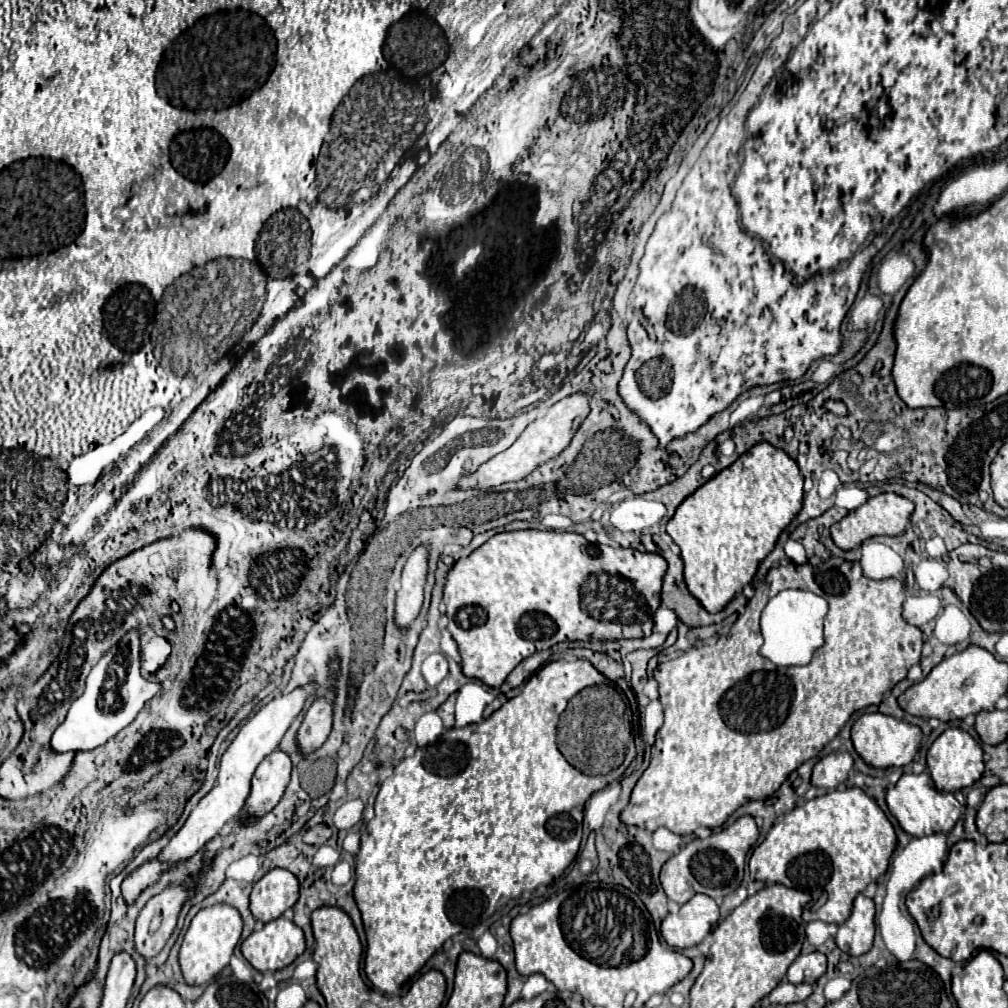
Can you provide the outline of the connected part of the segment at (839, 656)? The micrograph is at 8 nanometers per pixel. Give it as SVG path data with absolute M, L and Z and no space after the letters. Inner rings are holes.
M828 559L820 565L774 565L756 589L756 595L748 601L744 615L732 625L730 635L720 635L714 645L692 647L682 655L660 663L654 671L660 703L664 707L664 725L656 733L650 767L638 779L620 819L626 825L648 831L668 827L672 833L690 835L698 827L722 827L740 805L752 799L766 799L778 791L792 771L816 757L824 745L840 733L854 711L868 705L880 705L884 693L902 681L908 669L920 661L924 643L922 631L904 621L904 599L906 589L898 579L868 579L862 575L858 561ZM790 587L814 591L830 603L824 627L826 643L816 649L812 661L804 667L776 667L772 661L758 655L762 647L758 625L760 613L772 595Z

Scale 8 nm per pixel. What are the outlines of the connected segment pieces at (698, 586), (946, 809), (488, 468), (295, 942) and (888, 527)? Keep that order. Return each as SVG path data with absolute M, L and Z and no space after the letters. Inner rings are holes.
M758 443L678 505L666 531L682 551L690 593L708 613L722 611L752 581L760 561L802 509L802 483L804 477L786 451Z
M922 771L920 775L904 773L900 777L900 781L894 787L888 789L886 801L888 801L890 813L896 817L900 827L914 837L932 835L932 833L938 833L938 831L950 833L952 827L962 817L962 811L964 811L964 807L956 801L956 797L952 793L942 793L934 787L928 771Z
M574 393L570 397L564 397L562 401L552 405L544 417L538 417L536 421L532 421L506 451L502 451L502 453L494 455L492 459L488 459L486 463L482 463L474 473L462 475L458 487L462 491L466 491L466 489L492 489L492 487L508 483L508 481L524 479L536 467L540 467L548 459L554 459L556 455L560 455L570 445L572 435L576 433L580 423L586 419L588 411L590 411L588 395Z
M284 915L268 921L242 943L242 955L254 969L278 971L290 965L306 949L304 931Z
M880 493L876 497L870 497L864 505L860 505L858 509L850 511L844 519L840 519L838 523L834 523L830 527L830 533L832 533L832 539L834 543L844 549L844 551L850 551L854 547L860 547L862 541L866 541L868 537L876 537L876 535L900 535L908 521L910 521L910 515L914 511L914 503L902 495L896 495L896 493Z

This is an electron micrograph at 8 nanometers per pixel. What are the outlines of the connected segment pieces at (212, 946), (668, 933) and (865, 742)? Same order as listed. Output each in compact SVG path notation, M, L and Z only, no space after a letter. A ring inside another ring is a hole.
M218 903L212 907L200 909L190 921L190 927L180 947L180 967L186 983L204 985L212 977L216 977L230 963L230 957L234 953L234 947L240 935L242 935L242 917L232 905Z
M698 893L688 903L684 903L678 913L670 913L662 921L662 935L670 947L694 947L702 943L706 933L716 927L718 917L720 911L716 901Z
M864 713L852 727L852 743L858 755L872 767L904 767L912 763L922 743L922 731L916 725L904 723L902 719L884 713Z

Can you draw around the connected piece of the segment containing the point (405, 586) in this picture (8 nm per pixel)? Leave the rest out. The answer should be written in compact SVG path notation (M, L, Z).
M424 545L414 549L402 571L400 589L396 593L396 615L394 615L394 621L402 631L412 625L412 621L418 617L422 609L422 591L428 571L426 553L428 549Z

